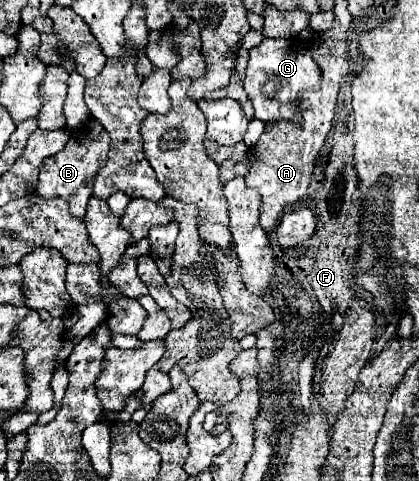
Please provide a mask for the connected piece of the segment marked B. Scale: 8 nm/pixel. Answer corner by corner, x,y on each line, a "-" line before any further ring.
91,118
81,130
71,132
71,140
67,142
67,146
61,152
43,160
35,192
39,192
41,196
47,196
47,198
59,196
59,198
67,200
71,214
77,218
83,218
85,210
87,210
87,202
93,192
95,172
107,162
107,152
109,152
109,136
101,128
101,124

